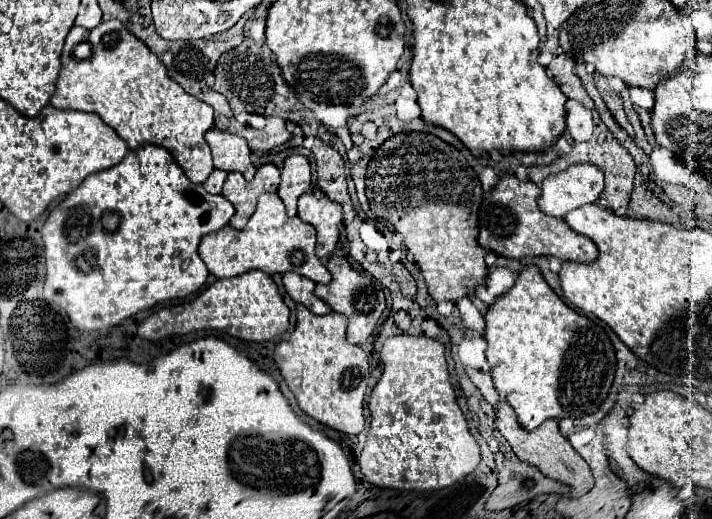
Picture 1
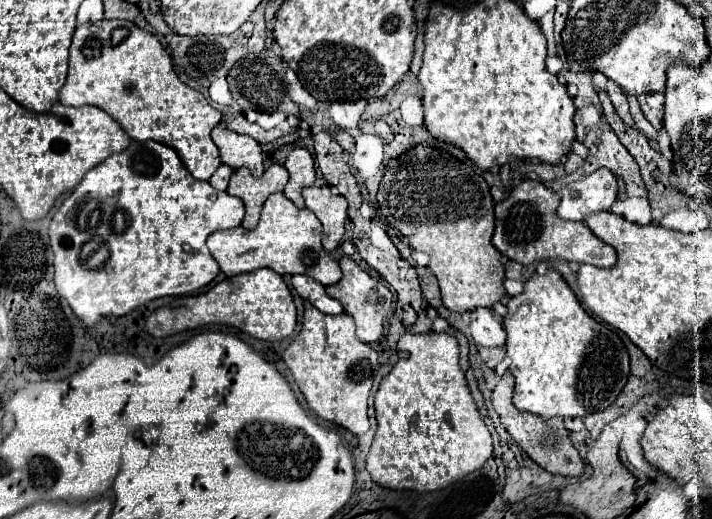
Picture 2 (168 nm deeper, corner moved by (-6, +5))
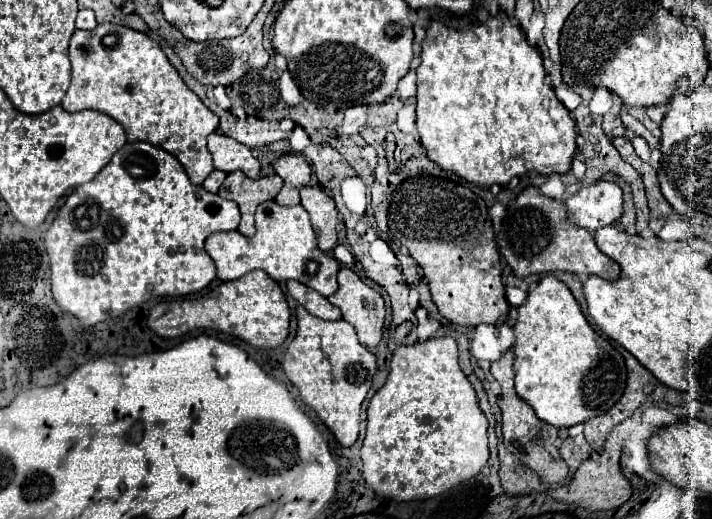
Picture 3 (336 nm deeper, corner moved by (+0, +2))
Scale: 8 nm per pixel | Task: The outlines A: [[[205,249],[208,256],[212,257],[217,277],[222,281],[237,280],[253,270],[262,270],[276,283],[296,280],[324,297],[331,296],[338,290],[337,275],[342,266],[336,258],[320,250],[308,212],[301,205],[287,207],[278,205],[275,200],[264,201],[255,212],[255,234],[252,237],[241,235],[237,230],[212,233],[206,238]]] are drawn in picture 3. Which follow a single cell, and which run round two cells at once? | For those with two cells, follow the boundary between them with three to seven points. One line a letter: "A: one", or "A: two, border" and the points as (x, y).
A: one

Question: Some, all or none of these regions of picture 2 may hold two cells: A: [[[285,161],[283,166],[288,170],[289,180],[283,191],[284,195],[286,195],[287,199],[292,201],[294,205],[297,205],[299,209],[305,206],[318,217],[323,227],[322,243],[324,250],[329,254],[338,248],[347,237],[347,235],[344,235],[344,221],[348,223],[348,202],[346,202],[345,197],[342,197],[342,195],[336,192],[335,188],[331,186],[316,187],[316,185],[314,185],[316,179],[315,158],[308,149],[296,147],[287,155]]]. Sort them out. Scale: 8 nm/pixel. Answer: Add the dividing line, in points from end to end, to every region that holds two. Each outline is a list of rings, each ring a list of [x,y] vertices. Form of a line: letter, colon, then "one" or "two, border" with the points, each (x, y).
A: two, border (313, 185), (307, 186), (301, 192), (305, 205)

